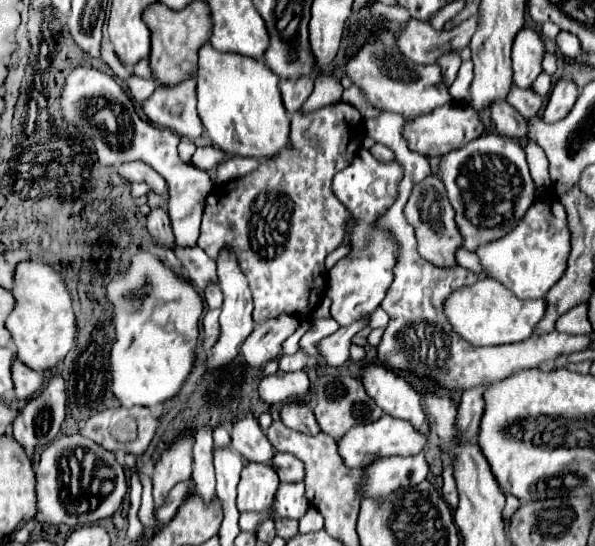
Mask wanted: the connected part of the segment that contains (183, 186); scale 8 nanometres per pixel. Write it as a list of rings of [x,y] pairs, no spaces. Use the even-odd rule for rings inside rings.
[[[93,84],[91,90],[87,90],[87,96],[107,96],[109,100],[115,100],[117,104],[125,106],[127,114],[131,116],[133,122],[133,139],[129,150],[125,152],[113,152],[103,140],[101,136],[93,140],[93,152],[97,154],[99,162],[103,164],[125,164],[125,162],[135,162],[137,158],[147,162],[147,164],[153,164],[155,170],[165,176],[165,180],[169,189],[169,216],[171,216],[171,224],[173,224],[173,232],[175,232],[175,242],[181,244],[181,246],[191,246],[197,242],[199,238],[199,226],[201,226],[201,216],[203,216],[203,208],[205,208],[205,200],[213,188],[213,182],[209,180],[207,172],[199,170],[197,166],[193,166],[191,162],[183,162],[177,154],[177,144],[179,144],[179,136],[169,132],[167,128],[159,128],[159,126],[153,126],[149,122],[143,122],[135,108],[133,108],[133,102],[127,98],[127,94],[123,92],[123,88],[119,84]],[[149,146],[149,148],[147,148]]]

